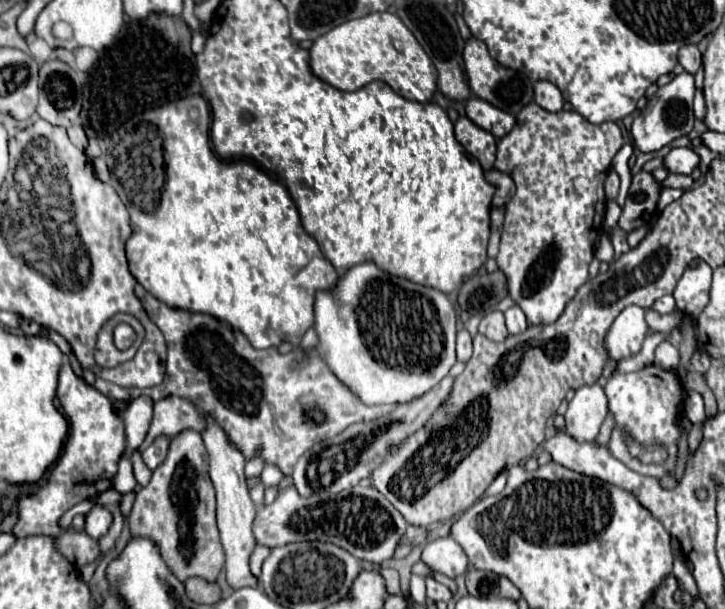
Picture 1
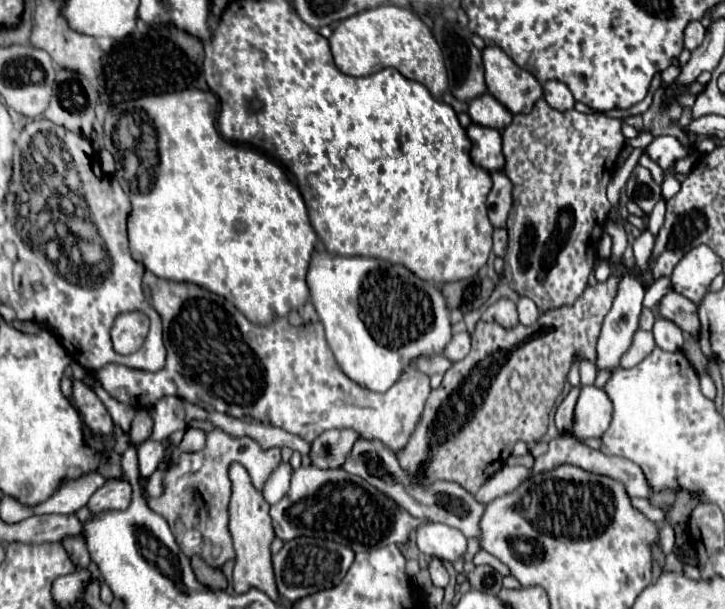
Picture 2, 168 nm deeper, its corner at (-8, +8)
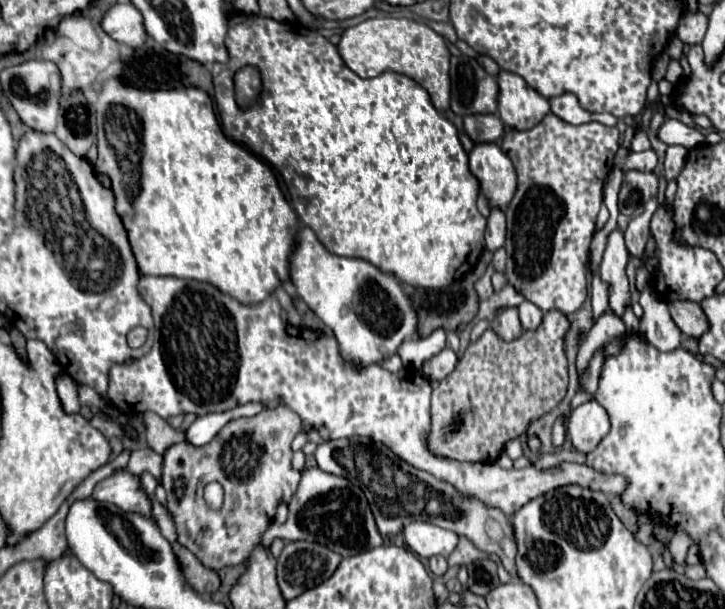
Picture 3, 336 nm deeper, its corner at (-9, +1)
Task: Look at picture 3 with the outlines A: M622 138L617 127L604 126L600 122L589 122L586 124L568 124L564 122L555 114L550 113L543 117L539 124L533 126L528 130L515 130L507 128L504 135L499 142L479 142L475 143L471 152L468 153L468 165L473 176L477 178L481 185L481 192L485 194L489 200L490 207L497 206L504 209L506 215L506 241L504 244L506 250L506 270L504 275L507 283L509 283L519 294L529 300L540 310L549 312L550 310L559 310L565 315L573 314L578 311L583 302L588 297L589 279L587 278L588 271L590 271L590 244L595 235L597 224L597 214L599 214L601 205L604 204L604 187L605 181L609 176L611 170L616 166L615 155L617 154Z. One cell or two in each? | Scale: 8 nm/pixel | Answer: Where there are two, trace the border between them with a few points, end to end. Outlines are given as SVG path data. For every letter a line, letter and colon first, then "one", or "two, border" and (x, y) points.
A: two, border (499, 142), (499, 146), (510, 160), (515, 172), (514, 193), (504, 209)

